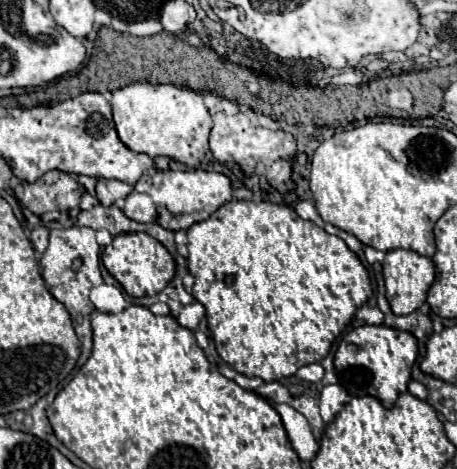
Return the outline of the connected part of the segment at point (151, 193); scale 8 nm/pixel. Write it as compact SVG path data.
M165 170L145 174L125 198L123 212L135 222L157 222L165 230L187 230L193 222L207 220L217 208L233 198L231 180L217 172L205 170Z

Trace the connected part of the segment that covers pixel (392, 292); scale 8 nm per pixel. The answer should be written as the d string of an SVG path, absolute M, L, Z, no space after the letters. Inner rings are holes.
M389 250L383 260L383 278L387 286L387 300L391 304L393 314L411 314L413 310L419 310L427 300L427 290L435 280L435 264L431 258L421 256L413 250Z

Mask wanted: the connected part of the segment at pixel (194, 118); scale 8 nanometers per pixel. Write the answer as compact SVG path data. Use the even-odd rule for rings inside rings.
M137 82L113 92L111 108L119 140L133 152L147 154L149 158L169 156L187 166L197 166L209 150L207 138L213 122L201 92L171 84Z

